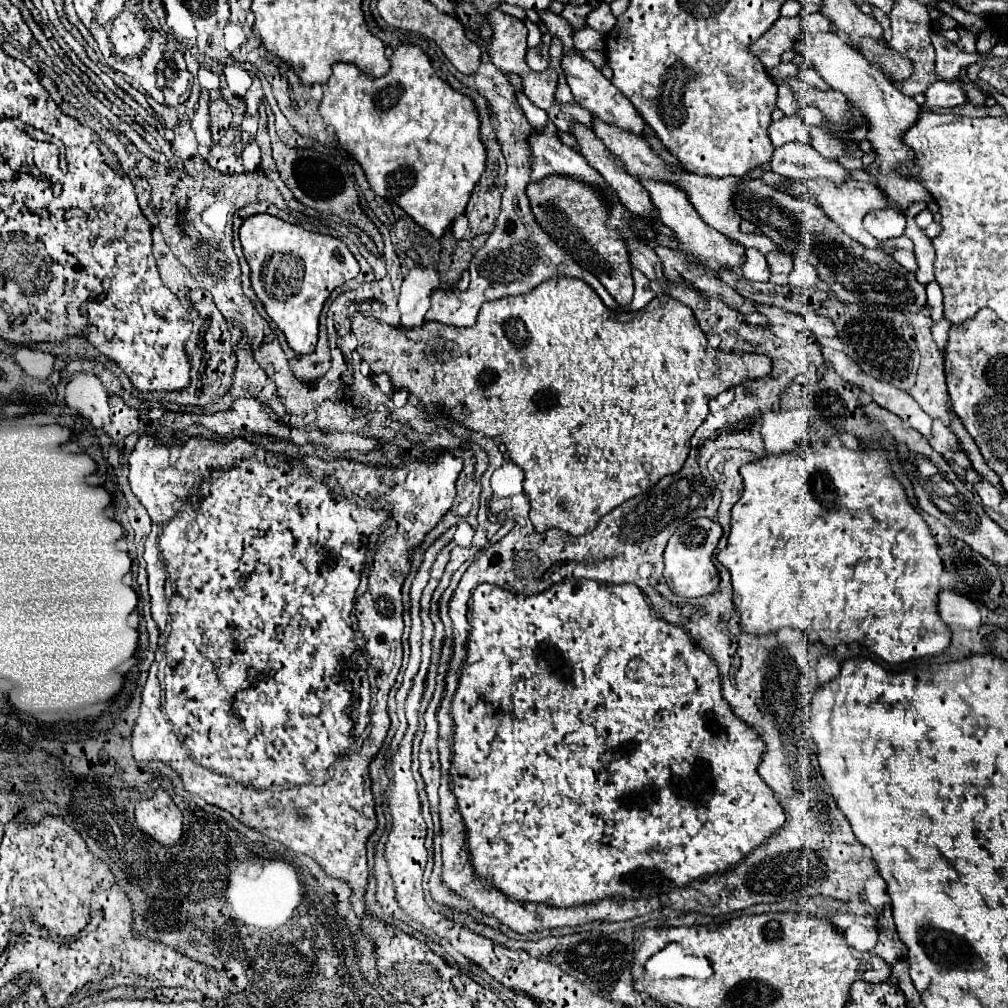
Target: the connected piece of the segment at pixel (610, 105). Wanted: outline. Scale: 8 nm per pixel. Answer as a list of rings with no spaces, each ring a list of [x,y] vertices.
[[[572,50],[572,52],[564,52],[562,54],[562,70],[564,70],[564,76],[566,76],[566,82],[574,94],[574,100],[580,104],[580,106],[586,106],[594,116],[600,116],[604,122],[608,124],[616,124],[624,130],[630,130],[638,136],[644,136],[644,130],[646,130],[646,124],[644,120],[638,116],[638,112],[634,110],[634,106],[630,104],[630,100],[626,100],[614,86],[610,80],[606,80],[602,76],[602,72],[592,64],[588,62],[586,58],[582,58],[582,54],[578,50]]]

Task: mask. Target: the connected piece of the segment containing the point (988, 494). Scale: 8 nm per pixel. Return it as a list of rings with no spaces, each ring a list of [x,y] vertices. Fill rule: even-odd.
[[[990,482],[978,484],[978,486],[976,486],[976,492],[980,494],[982,504],[988,506],[988,508],[994,508],[994,510],[996,510],[998,504],[1002,502],[1002,492],[1000,492],[1000,488],[994,486],[994,484],[990,484]]]

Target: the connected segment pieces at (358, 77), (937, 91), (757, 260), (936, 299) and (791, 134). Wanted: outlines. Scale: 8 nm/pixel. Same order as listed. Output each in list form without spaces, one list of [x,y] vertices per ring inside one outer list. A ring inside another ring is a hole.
[[[402,44],[390,56],[390,70],[382,78],[364,76],[354,64],[332,66],[328,88],[320,100],[322,118],[334,126],[342,148],[362,166],[372,190],[396,202],[414,222],[440,238],[452,222],[466,212],[468,198],[486,168],[486,148],[480,140],[480,118],[474,100],[438,78],[430,58],[420,46]]]
[[[958,80],[954,82],[936,82],[926,90],[926,104],[928,106],[958,106],[968,100],[966,90],[960,86]]]
[[[746,248],[746,262],[742,264],[742,276],[748,280],[760,280],[766,282],[770,278],[770,268],[764,258],[764,254],[756,248]]]
[[[933,281],[926,285],[927,304],[932,310],[932,321],[934,323],[942,319],[943,314],[943,294],[939,284]]]
[[[784,116],[782,120],[770,124],[768,138],[772,140],[774,146],[782,146],[786,142],[792,142],[792,140],[796,140],[798,124],[802,124],[802,120],[798,116]]]

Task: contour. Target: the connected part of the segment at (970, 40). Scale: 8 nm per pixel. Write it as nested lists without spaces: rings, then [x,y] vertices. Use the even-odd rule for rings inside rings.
[[[958,26],[958,30],[960,30],[960,42],[956,44],[958,46],[958,50],[962,50],[962,52],[976,52],[976,34],[972,34],[970,30],[966,30],[964,26]]]

